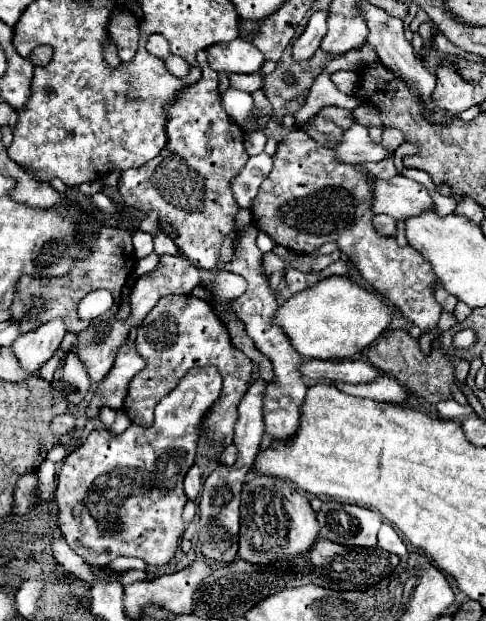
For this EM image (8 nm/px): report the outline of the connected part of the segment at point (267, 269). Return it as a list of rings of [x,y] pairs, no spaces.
[[[272,251],[262,255],[262,267],[264,267],[264,275],[270,277],[274,271],[282,271],[284,269],[284,261],[278,259]]]

